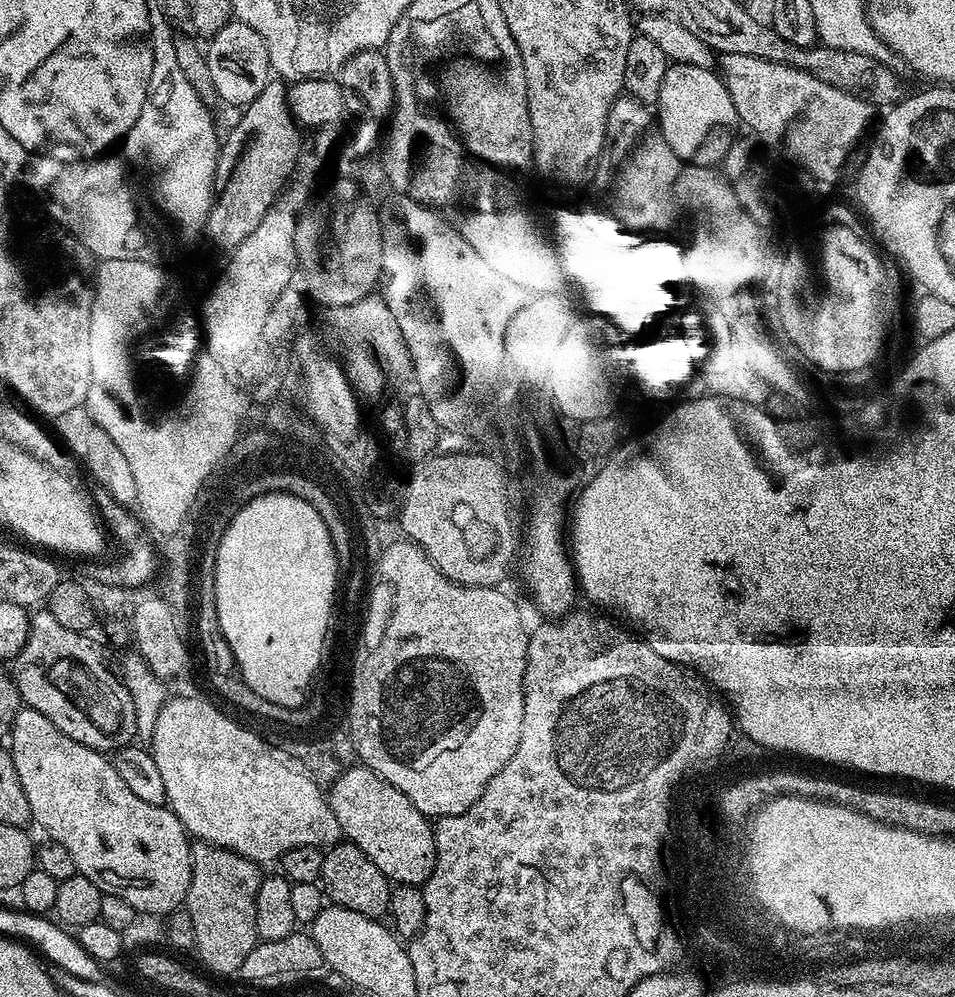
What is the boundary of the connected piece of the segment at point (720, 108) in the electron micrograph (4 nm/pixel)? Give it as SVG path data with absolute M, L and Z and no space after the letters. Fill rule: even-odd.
M669 63L666 70L666 78L662 78L662 90L658 101L658 127L660 133L666 138L670 150L678 154L687 164L697 164L703 168L719 165L724 156L738 139L738 121L734 102L730 102L730 94L726 90L723 80L712 68L702 66L690 66L689 64Z

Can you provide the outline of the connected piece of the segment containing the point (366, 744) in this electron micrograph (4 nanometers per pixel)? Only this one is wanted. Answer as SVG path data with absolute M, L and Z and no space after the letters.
M396 538L396 541L394 541L394 542L393 542L393 544L392 544L392 545L390 545L390 546L389 546L389 548L388 548L388 549L386 549L386 550L385 550L385 552L384 552L384 553L382 553L382 554L381 554L381 556L380 556L380 558L379 558L379 560L378 560L378 564L377 564L377 566L376 566L376 572L375 572L375 574L374 574L374 580L375 580L375 583L374 583L374 584L373 584L373 586L372 586L372 590L371 590L371 592L370 592L370 594L369 594L369 592L368 592L368 599L367 599L367 601L368 601L368 603L370 603L370 605L371 605L371 607L372 607L372 610L370 610L370 616L369 616L369 617L370 617L370 620L368 620L368 630L366 630L366 646L364 646L364 654L366 654L366 656L362 656L362 654L360 654L360 656L358 656L358 659L356 659L356 660L355 660L355 661L354 661L354 663L351 663L351 668L353 668L353 669L354 669L354 670L355 670L355 671L356 671L356 674L358 674L358 676L356 676L356 683L355 683L355 693L356 693L356 696L353 696L353 699L352 699L352 728L356 728L356 744L360 744L360 752L364 752L364 756L363 756L363 758L361 758L361 759L360 759L360 761L359 761L359 763L360 763L360 764L361 764L361 765L363 765L363 767L365 767L365 768L369 768L369 769L370 769L370 771L371 771L371 772L373 772L373 773L374 773L374 774L378 774L378 775L379 775L379 776L380 776L380 777L381 777L381 778L382 778L382 779L383 779L383 780L385 780L385 781L386 781L386 782L390 782L390 786L394 786L394 787L395 787L395 788L397 788L397 789L398 789L398 790L402 790L402 794L406 794L406 798L410 798L410 802L414 802L414 806L418 806L418 810L419 810L419 811L420 811L420 813L422 813L422 814L423 814L423 816L426 816L426 817L429 817L429 818L439 818L439 817L441 817L441 816L453 816L453 815L454 815L454 814L462 814L462 813L463 813L463 812L465 812L465 811L466 811L466 810L470 810L470 806L474 806L474 802L478 802L478 798L479 798L479 797L480 797L480 795L481 795L481 794L482 794L482 790L486 790L486 786L487 786L487 785L488 785L488 783L489 783L489 782L490 782L490 778L494 778L494 774L498 774L498 770L502 770L502 766L506 766L506 762L510 762L510 758L511 758L511 757L512 757L512 755L513 755L513 754L514 754L514 750L518 750L518 742L519 742L519 741L520 741L520 739L521 739L521 738L522 738L522 718L523 718L523 717L524 717L524 675L525 675L525 674L526 674L526 662L527 662L527 661L528 661L528 637L529 637L529 635L530 635L530 628L527 628L527 626L526 626L526 625L524 625L524 616L523 616L523 614L522 614L522 613L520 613L520 608L519 608L519 606L518 606L518 605L516 605L516 600L515 600L515 598L514 598L514 597L512 597L512 596L507 596L507 594L506 594L506 593L504 593L504 592L503 592L503 591L504 591L504 590L505 590L505 589L504 589L504 588L503 588L503 587L500 587L500 586L497 586L497 587L495 587L495 588L475 588L475 587L474 587L474 586L466 586L466 585L465 585L465 584L455 584L455 582L454 582L454 581L453 581L453 580L451 580L451 579L450 579L450 578L448 578L448 577L447 577L447 576L446 576L446 574L442 574L442 570L438 570L438 566L437 566L437 565L436 565L436 564L435 564L435 563L434 563L434 562L433 562L433 560L431 560L431 558L429 558L429 556L428 556L428 555L427 555L427 553L425 553L425 552L424 552L424 551L423 551L423 549L421 549L421 548L420 548L420 547L419 547L419 546L417 546L417 545L416 545L416 544L413 544L413 543L412 543L412 541L411 541L411 540L405 540L405 539L403 539L403 538Z

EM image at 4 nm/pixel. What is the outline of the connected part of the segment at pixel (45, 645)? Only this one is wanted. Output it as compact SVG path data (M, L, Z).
M47 610L33 611L26 646L14 661L16 689L27 707L46 714L74 742L114 754L137 739L134 702L117 669L108 665L103 650L90 637L88 632L66 629Z

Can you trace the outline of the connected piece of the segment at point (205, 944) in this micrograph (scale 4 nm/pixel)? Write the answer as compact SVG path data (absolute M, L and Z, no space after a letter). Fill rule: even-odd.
M192 844L192 877L186 911L193 923L194 952L212 972L235 977L246 954L254 950L256 935L256 899L262 879L261 865L237 852L213 844Z

